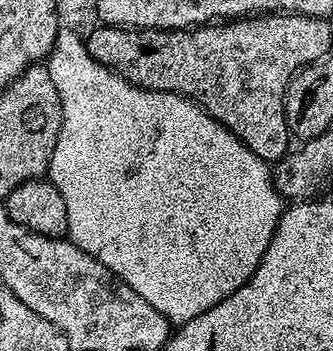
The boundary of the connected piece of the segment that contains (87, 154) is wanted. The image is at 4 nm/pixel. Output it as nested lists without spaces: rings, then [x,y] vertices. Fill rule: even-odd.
[[[60,29],[56,36],[56,47],[48,55],[46,67],[62,102],[62,130],[50,158],[47,175],[58,194],[62,194],[62,202],[66,202],[67,239],[98,262],[102,262],[102,266],[109,268],[123,284],[130,286],[134,294],[138,294],[138,298],[146,298],[146,302],[150,302],[150,306],[154,306],[154,310],[166,317],[172,326],[190,322],[198,318],[198,314],[206,314],[210,306],[218,306],[218,302],[234,294],[234,290],[242,287],[254,274],[254,270],[258,270],[272,241],[272,235],[276,233],[276,224],[286,207],[285,197],[276,188],[269,161],[258,158],[258,154],[251,152],[229,128],[222,126],[194,100],[173,92],[139,88],[114,70],[102,66],[102,62],[89,54],[88,45],[82,36],[71,30]]]

